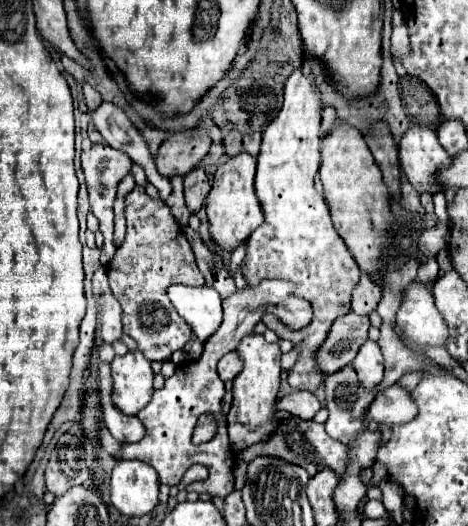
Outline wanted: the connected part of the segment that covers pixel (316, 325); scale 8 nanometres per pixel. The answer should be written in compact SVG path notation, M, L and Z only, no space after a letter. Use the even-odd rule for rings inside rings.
M295 69L283 87L281 111L263 131L255 189L265 221L251 233L243 263L243 273L249 285L257 285L261 279L293 281L297 285L297 295L307 299L313 307L313 321L299 331L289 329L271 313L265 313L261 319L281 339L303 343L303 351L295 367L289 371L289 385L305 391L315 391L315 387L323 383L323 375L313 361L313 353L327 337L333 321L351 311L351 291L359 281L359 267L335 231L323 195L319 195L313 187L313 179L321 163L321 109L321 93L313 73L305 75Z

